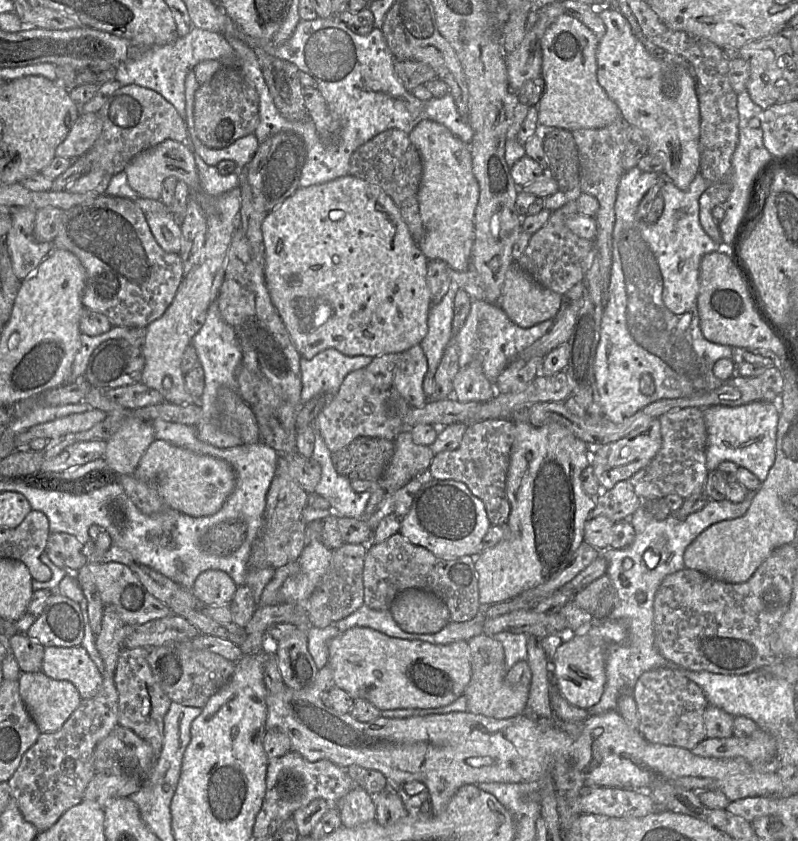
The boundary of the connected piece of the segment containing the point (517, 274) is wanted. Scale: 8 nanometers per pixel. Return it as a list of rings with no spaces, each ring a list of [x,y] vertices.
[[[514,262],[506,272],[499,306],[508,318],[522,328],[554,319],[562,295],[536,282]]]

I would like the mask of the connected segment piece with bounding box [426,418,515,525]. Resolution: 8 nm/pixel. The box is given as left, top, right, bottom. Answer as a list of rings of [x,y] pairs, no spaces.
[[[509,418],[487,419],[471,423],[458,448],[435,454],[426,472],[432,479],[454,479],[464,483],[474,496],[482,500],[492,525],[506,524],[510,504],[505,485],[514,436],[515,423]]]

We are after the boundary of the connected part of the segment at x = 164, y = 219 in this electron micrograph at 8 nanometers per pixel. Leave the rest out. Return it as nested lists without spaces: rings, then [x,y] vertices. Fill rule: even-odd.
[[[170,210],[147,213],[146,218],[149,228],[160,247],[168,253],[178,254],[182,244],[180,220]]]

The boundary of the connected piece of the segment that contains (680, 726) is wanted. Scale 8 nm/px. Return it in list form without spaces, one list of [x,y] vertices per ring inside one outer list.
[[[658,668],[643,673],[632,695],[639,715],[639,732],[651,743],[692,750],[706,738],[703,714],[708,701],[702,689],[672,668]]]

